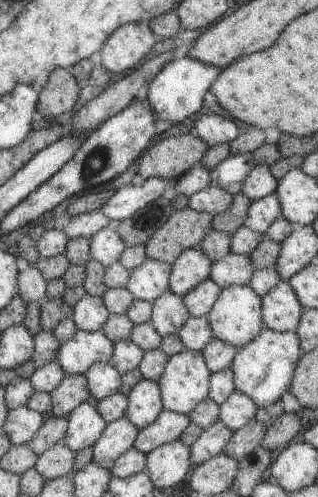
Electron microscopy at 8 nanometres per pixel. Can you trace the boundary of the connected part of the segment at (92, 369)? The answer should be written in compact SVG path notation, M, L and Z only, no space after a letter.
M94 362L84 372L89 394L98 401L114 394L120 386L121 374L107 362Z

